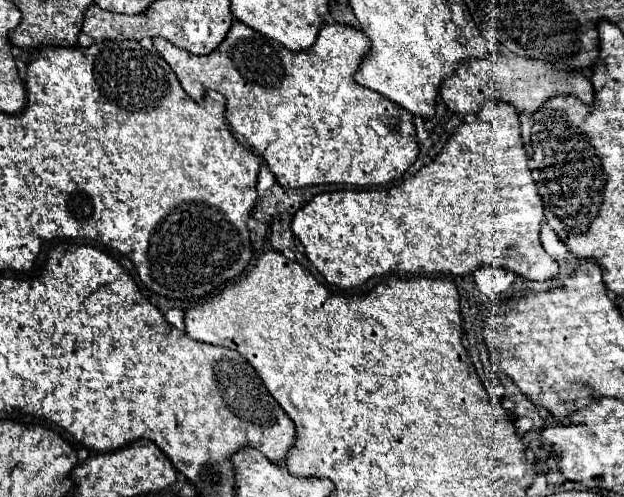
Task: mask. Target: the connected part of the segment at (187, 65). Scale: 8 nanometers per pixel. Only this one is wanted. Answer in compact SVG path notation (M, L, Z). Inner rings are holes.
M234 20L226 40L208 56L194 56L164 38L154 38L154 46L166 58L182 88L194 102L202 102L208 90L216 90L226 96L226 120L232 130L240 134L252 150L266 158L270 172L284 188L304 188L316 184L348 184L358 188L382 186L402 178L418 158L420 148L416 142L412 114L382 98L374 90L354 82L354 72L366 54L370 54L372 46L362 30L342 24L324 24L310 50L290 52L274 40L260 36L240 20ZM370 118L380 118L392 134L376 136L376 132L368 126Z

